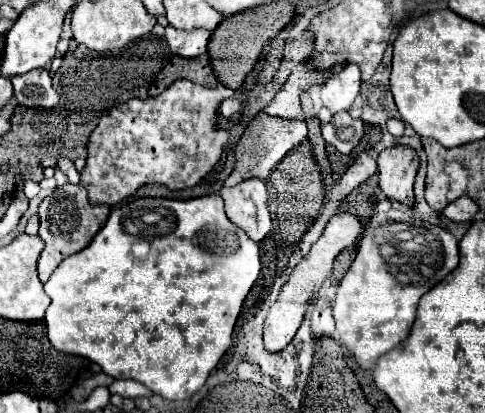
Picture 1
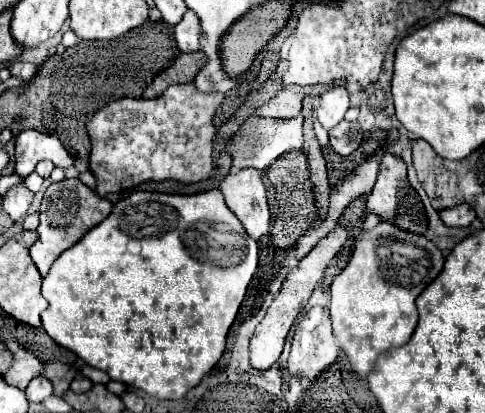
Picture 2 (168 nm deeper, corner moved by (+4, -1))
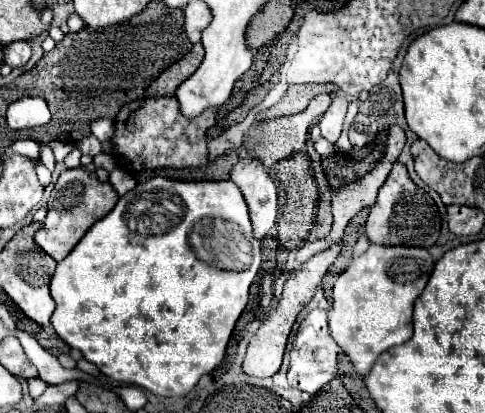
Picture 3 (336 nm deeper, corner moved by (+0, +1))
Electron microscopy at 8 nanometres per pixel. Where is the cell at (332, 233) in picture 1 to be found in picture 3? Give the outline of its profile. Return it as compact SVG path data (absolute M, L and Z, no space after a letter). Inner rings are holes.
M338 242L336 246L330 246L328 250L324 250L320 254L314 254L306 264L302 264L298 270L290 272L290 276L284 284L284 292L282 292L282 298L280 298L278 306L268 314L268 318L262 322L262 326L258 328L258 332L254 334L254 338L248 344L248 352L246 352L246 358L244 358L244 364L242 364L246 374L258 376L258 378L268 378L268 376L274 376L280 370L286 340L288 340L288 334L292 330L292 324L294 324L296 316L300 314L300 310L312 300L312 296L316 292L316 286L322 282L328 266L340 254L340 248L342 248L342 244Z

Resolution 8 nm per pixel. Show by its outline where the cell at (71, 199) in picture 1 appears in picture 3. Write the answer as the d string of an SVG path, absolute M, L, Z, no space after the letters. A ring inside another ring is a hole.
M84 168L64 170L58 178L58 182L52 188L52 194L48 198L48 214L44 220L44 226L36 232L34 242L56 262L66 258L70 250L78 244L78 240L88 232L88 228L104 218L118 202L116 190L108 182L100 182L96 174L90 174Z

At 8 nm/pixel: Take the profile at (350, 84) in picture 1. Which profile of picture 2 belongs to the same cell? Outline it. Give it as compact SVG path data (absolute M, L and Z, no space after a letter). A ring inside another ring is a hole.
M334 86L326 94L322 94L318 98L318 114L316 114L322 128L332 130L344 118L348 106L350 106L348 104L348 92L344 86Z

